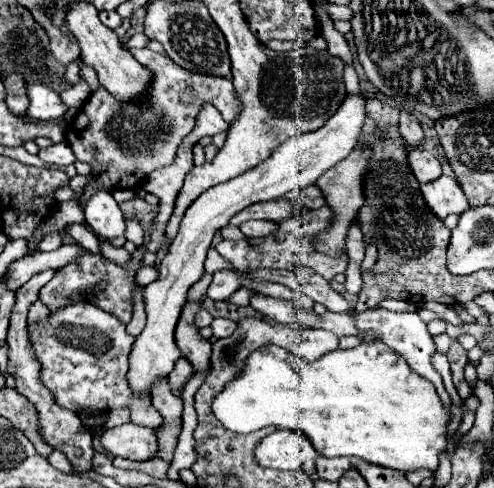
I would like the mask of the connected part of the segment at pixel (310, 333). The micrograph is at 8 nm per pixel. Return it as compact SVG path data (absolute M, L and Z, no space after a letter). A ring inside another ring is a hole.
M302 329L296 339L294 355L300 355L302 361L316 361L322 353L338 349L338 337L324 329Z

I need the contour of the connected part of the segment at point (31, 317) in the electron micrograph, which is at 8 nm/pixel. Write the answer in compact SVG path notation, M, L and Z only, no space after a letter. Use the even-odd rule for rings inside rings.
M38 299L36 303L32 303L32 309L28 311L28 321L40 321L40 319L44 319L48 313L50 313L48 307Z

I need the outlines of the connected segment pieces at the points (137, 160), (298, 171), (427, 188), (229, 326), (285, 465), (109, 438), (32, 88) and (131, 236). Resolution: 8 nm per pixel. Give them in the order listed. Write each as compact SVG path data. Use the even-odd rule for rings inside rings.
M130 49L130 53L138 57L144 67L154 71L148 99L144 103L122 105L100 87L86 101L86 109L66 129L66 141L74 149L78 161L88 163L92 167L90 177L96 179L96 185L86 189L80 203L98 189L114 191L142 187L154 169L170 165L180 141L194 129L202 103L212 103L224 115L226 123L236 121L240 115L240 99L232 85L232 77L212 77L186 71L166 55L150 49Z
M348 93L338 111L332 115L324 127L312 133L302 133L298 137L292 137L276 149L276 153L270 155L270 159L262 161L254 169L248 169L246 173L220 183L212 189L206 189L184 213L178 235L170 243L170 249L166 257L160 263L160 277L150 283L144 289L144 307L148 315L148 323L144 331L136 337L134 349L130 353L130 373L128 381L134 391L138 393L150 393L156 379L160 375L168 375L174 369L174 363L180 359L180 349L174 341L174 329L180 319L182 307L186 303L186 293L188 289L202 279L204 275L204 261L206 253L210 249L210 241L218 229L228 225L230 217L240 213L252 203L258 201L274 201L288 191L294 189L304 189L316 183L316 179L334 167L338 161L342 161L358 143L358 137L362 135L366 119L366 109L364 109L364 97Z
M442 175L438 181L420 185L420 189L422 189L422 195L424 195L428 207L440 219L446 219L450 213L460 215L470 207L468 197L464 195L456 177Z
M214 319L210 327L212 327L212 335L220 339L220 337L230 337L236 329L236 323L230 319Z
M276 429L268 437L264 437L258 447L256 447L256 461L262 467L272 467L272 469L300 469L304 461L316 461L318 453L312 449L312 443L304 433L292 433L292 429Z
M134 423L106 429L100 443L112 457L124 457L130 461L146 461L158 451L154 431Z
M28 85L28 97L30 97L30 107L26 111L28 117L38 119L38 121L54 121L66 115L68 107L62 103L60 95L46 85Z
M126 217L126 231L124 237L128 241L132 241L134 245L142 245L144 243L144 229L138 217Z

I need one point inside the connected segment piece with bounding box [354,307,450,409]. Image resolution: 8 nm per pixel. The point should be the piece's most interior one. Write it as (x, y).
(406, 333)

